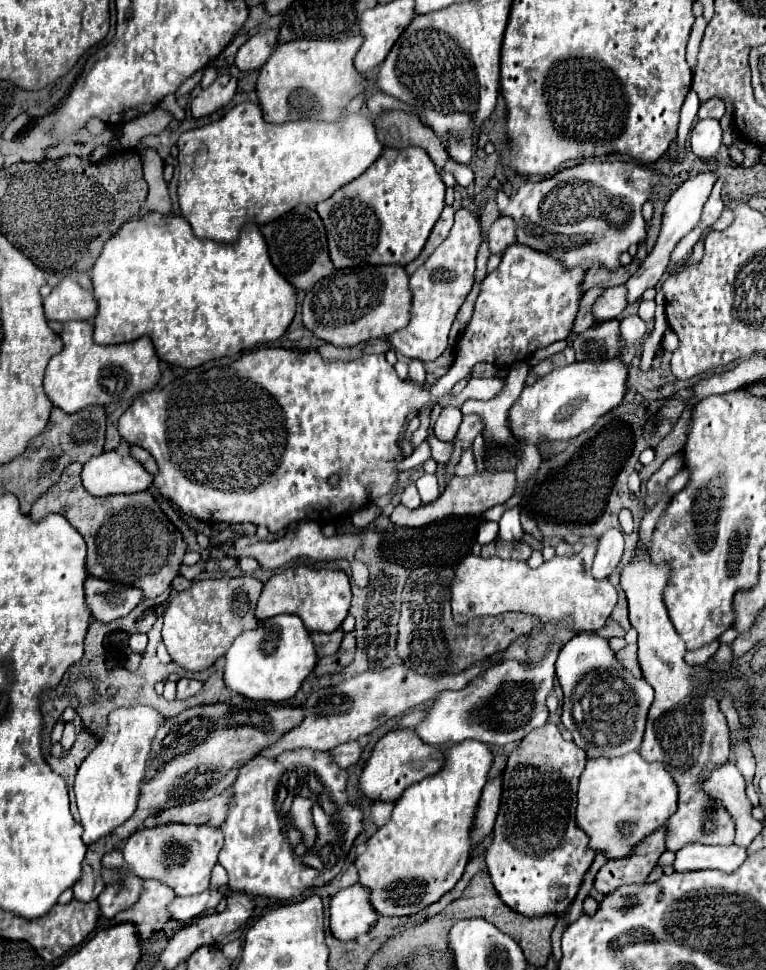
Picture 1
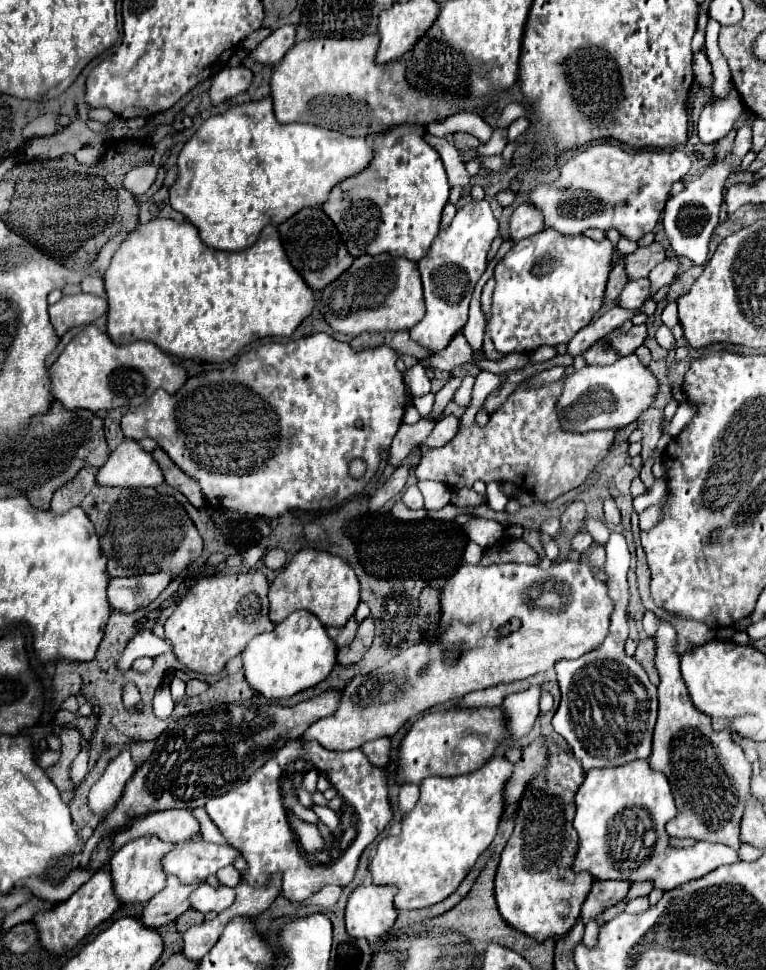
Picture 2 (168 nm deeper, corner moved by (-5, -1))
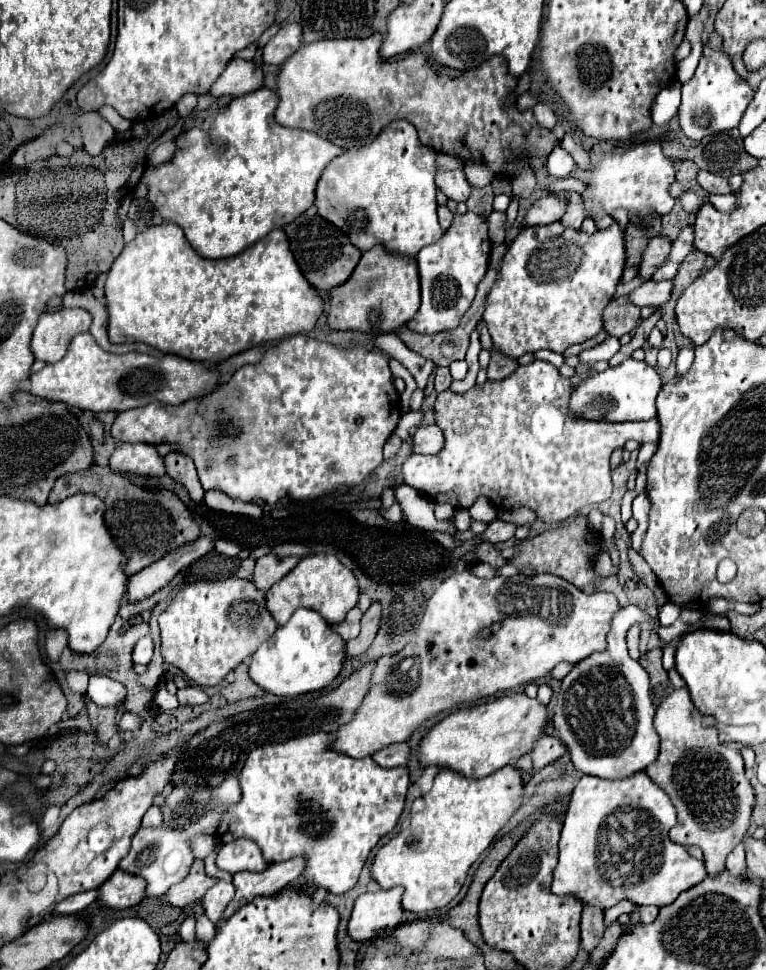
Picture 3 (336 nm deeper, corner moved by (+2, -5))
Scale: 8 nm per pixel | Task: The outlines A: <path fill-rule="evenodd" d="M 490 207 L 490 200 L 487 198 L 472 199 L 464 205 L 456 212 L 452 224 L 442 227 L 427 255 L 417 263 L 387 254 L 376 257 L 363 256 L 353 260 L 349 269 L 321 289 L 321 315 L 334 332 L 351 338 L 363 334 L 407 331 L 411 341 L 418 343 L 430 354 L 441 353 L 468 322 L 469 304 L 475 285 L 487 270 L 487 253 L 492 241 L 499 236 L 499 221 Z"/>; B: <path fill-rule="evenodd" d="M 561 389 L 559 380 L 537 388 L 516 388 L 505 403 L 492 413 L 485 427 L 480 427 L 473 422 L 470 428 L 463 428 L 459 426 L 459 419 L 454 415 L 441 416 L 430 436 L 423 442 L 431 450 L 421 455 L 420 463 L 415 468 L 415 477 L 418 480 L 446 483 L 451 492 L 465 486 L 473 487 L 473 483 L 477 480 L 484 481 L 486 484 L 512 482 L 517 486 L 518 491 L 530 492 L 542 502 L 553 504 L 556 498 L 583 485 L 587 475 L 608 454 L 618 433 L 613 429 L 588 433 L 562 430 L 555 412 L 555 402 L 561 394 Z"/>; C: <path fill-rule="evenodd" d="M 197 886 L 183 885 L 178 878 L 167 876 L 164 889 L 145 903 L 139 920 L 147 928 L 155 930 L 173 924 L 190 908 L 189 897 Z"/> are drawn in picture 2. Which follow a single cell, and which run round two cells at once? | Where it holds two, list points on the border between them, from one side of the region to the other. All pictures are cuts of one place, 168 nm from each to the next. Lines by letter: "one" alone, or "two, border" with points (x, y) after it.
A: two, border (417, 263), (422, 286), (424, 313), (423, 317), (409, 331)
B: two, border (460, 427), (448, 442), (442, 446), (431, 448)
C: one

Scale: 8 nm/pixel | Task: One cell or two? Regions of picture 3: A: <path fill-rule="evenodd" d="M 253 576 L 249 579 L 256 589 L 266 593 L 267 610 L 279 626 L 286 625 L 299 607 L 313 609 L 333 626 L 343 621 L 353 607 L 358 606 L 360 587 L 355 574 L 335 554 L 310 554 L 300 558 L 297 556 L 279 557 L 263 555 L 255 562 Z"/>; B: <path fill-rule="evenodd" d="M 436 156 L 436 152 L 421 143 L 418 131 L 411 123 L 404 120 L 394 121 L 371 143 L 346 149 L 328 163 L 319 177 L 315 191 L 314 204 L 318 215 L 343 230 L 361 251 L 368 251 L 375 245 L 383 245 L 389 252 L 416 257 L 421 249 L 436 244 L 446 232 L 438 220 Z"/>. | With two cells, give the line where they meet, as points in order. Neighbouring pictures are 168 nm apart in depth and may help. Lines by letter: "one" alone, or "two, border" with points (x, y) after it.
A: two, border (300, 558), (297, 564), (266, 592)
B: one

